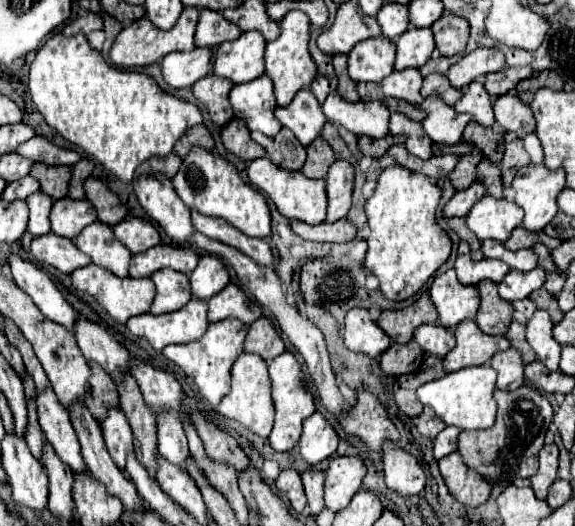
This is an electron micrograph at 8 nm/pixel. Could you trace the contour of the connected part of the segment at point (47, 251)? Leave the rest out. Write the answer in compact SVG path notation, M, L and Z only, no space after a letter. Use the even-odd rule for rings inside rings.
M54 233L36 237L32 241L32 255L40 265L52 265L62 273L72 273L90 263L90 259L86 259L86 255L78 251L70 239Z

